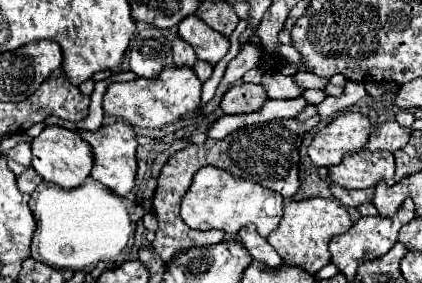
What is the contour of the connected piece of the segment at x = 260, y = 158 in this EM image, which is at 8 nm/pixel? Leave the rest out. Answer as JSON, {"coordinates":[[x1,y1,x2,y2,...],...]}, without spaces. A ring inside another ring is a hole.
{"coordinates":[[314,116,306,122,298,122,296,118,272,120,272,122,264,122,264,124,238,128,222,140,208,138,204,144,198,144,198,146,192,144,192,146,188,146,180,152,172,154,168,158,168,162,164,164,160,176,158,176,158,188,156,188,156,194,154,194,154,214,158,216,160,226,156,230,156,240,152,242,152,250,164,262,170,262,172,258,176,258,178,254,182,254,190,248,210,246,210,244,216,244,216,242,224,240,224,232,218,232,218,230,208,230,208,232,190,230,180,218,180,200,188,192,196,170,200,170,204,166,222,168,222,170,230,172,232,176,256,182,264,188,270,188,278,194,282,194,286,200,290,200,300,190,300,178,298,178,300,154,298,154,298,148,302,144,304,134,308,130,316,128,318,122,320,122,318,116]]}

